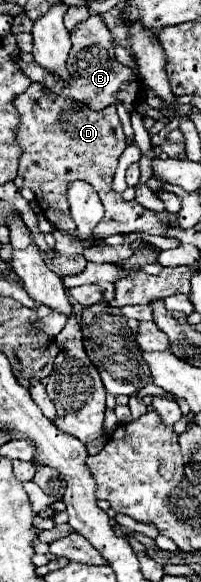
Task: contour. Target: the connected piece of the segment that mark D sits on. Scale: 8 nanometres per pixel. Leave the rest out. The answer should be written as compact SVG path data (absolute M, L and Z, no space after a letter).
M32 83L24 95L16 97L16 109L20 113L18 143L24 151L20 157L16 187L30 187L36 195L36 201L46 215L46 219L64 233L74 231L74 221L70 217L68 205L68 187L74 181L90 183L104 205L104 219L96 225L98 237L108 235L128 235L128 233L148 233L148 235L166 235L170 223L158 219L150 209L144 209L136 201L124 201L112 189L112 181L118 169L118 159L126 149L126 135L116 113L116 105L102 111L90 109L86 103L74 99L64 99L44 89L40 83Z

